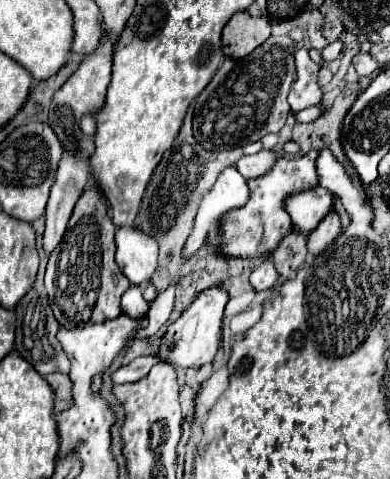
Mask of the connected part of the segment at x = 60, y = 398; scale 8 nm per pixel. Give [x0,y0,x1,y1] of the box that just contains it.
[45,372,71,410]

